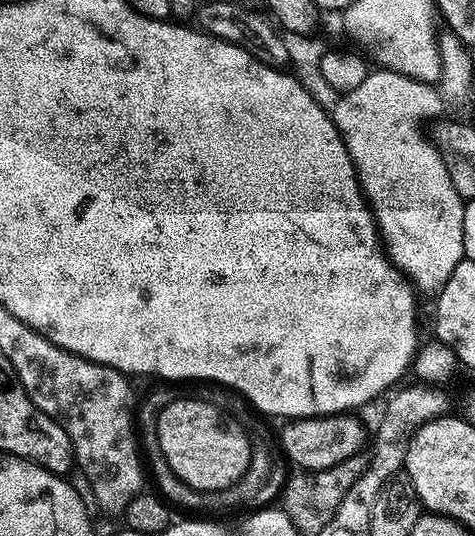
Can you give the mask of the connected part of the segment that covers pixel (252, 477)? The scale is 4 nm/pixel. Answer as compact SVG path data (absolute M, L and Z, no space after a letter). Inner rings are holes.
M255 451L253 453L248 470L230 488L221 488L218 492L202 492L198 488L190 488L173 470L166 465L165 460L155 459L154 480L158 483L157 491L171 505L179 504L182 508L195 508L198 514L214 514L210 512L230 512L233 508L246 508L245 510L257 510L265 508L271 502L277 501L284 491L284 485L288 479L285 472L272 457L266 452Z

